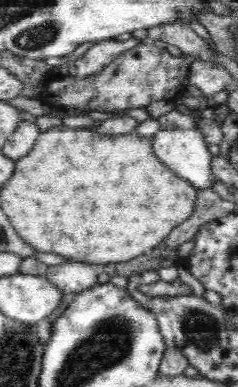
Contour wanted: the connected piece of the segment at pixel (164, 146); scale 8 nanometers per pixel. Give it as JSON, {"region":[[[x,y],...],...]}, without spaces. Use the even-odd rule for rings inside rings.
{"region":[[[182,128],[161,129],[152,137],[152,144],[155,156],[166,164],[177,176],[188,180],[196,189],[222,190],[217,180],[211,173],[211,160],[213,156],[209,154],[208,144],[205,144],[205,137],[199,134],[198,129],[183,130]]]}

